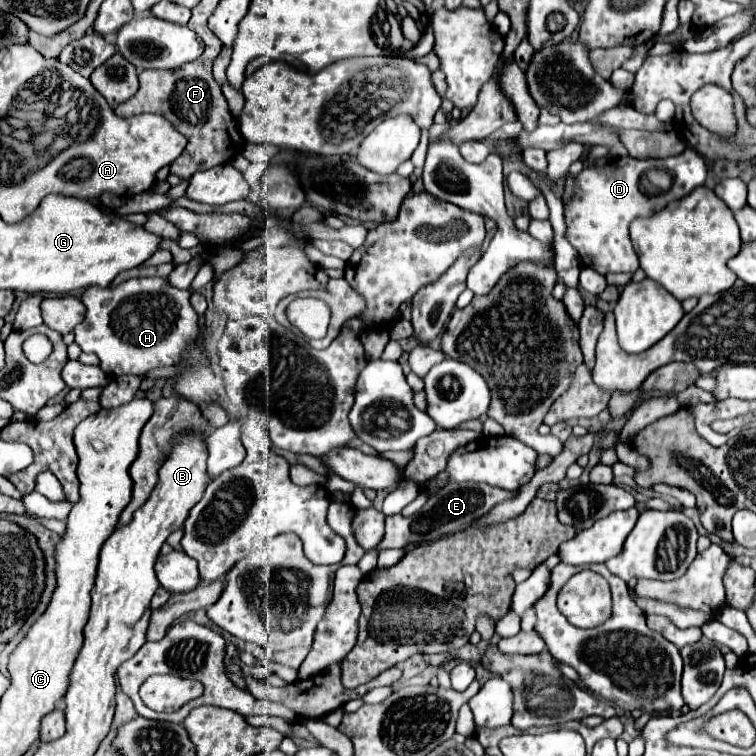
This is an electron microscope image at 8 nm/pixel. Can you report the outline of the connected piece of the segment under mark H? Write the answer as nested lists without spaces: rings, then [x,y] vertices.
[[[138,277],[120,283],[118,287],[88,287],[82,293],[82,303],[86,305],[84,321],[74,329],[74,343],[84,353],[94,353],[100,359],[100,369],[108,377],[122,377],[122,375],[144,375],[156,367],[170,367],[174,365],[182,349],[198,335],[198,315],[190,305],[190,291],[176,289],[164,277]]]

